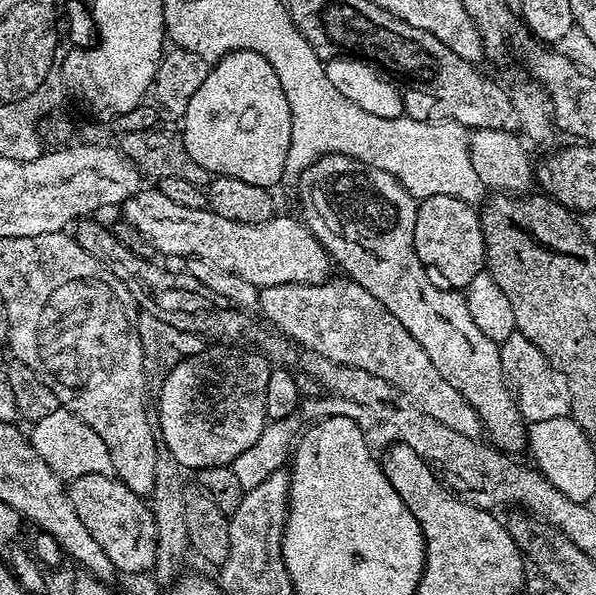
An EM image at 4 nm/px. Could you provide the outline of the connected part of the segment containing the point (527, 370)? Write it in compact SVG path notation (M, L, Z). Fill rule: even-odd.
M517 332L506 336L506 340L499 343L499 347L504 376L514 387L516 406L520 409L525 423L531 424L538 420L558 420L569 417L568 382L546 360L546 356L542 356L538 344L526 340L526 336Z

